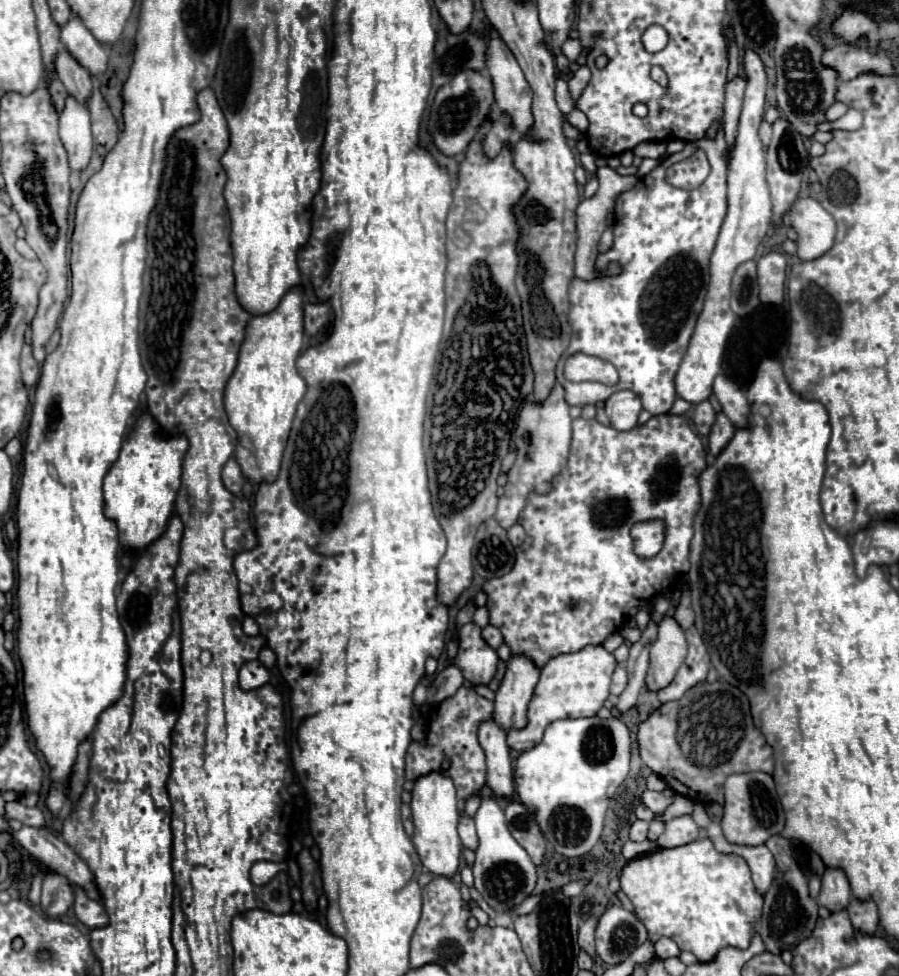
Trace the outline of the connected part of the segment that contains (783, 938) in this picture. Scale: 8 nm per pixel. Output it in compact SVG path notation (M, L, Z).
M775 837L775 839L769 839L767 847L775 857L777 877L773 879L769 891L765 893L763 917L757 927L757 933L761 935L761 939L765 943L765 951L769 951L773 955L781 955L781 951L793 951L797 947L797 943L811 937L815 923L817 923L819 907L815 903L815 899L809 895L809 881L803 875L803 871L799 869L799 865L795 863L789 841Z

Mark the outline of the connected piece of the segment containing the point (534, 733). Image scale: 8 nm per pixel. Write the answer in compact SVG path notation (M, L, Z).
M587 645L579 653L553 657L541 669L541 679L535 687L533 699L527 709L527 719L529 719L527 725L523 729L509 729L507 733L509 749L513 751L533 749L543 739L545 727L553 721L593 717L603 707L603 701L609 697L609 685L611 685L611 675L615 667L617 667L617 661L601 645Z

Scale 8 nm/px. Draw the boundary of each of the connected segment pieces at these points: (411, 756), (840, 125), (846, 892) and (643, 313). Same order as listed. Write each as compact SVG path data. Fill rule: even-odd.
M467 687L457 689L457 693L449 699L445 699L437 707L435 715L431 717L427 739L421 745L423 751L411 751L411 747L409 747L407 757L405 757L405 779L415 781L417 777L421 777L433 769L443 771L441 763L443 763L443 759L447 759L451 763L451 767L443 773L453 779L459 799L469 799L473 791L479 791L483 787L485 777L487 777L485 751L481 749L481 745L477 741L477 727L481 721L489 719L491 715L493 715L493 701L477 695L473 689L467 689Z
M849 109L841 119L837 119L837 121L833 122L824 122L818 124L817 128L819 131L831 131L833 129L845 129L845 131L853 131L855 127L859 127L861 125L861 121L857 123L855 121L855 111L853 109Z
M829 867L823 873L823 885L821 885L817 903L835 913L847 907L849 897L851 897L851 885L849 885L845 871L837 867Z
M723 125L719 127L717 135L711 139L703 139L697 143L687 143L681 153L669 155L663 159L657 169L653 169L649 175L637 181L637 185L617 199L615 205L615 225L613 225L613 247L607 253L601 253L597 257L597 267L605 269L611 261L617 261L621 265L621 275L617 277L603 277L593 281L581 281L573 279L573 285L569 287L569 323L573 329L571 343L567 351L561 355L557 363L557 381L565 387L565 399L569 405L585 407L603 403L615 393L617 389L629 389L641 397L643 409L647 409L651 415L667 413L675 401L675 371L687 351L689 339L695 329L695 321L703 309L703 299L709 285L709 257L715 249L715 241L721 229L721 223L727 213L727 141ZM695 149L703 149L707 153L707 159L711 163L711 173L703 181L701 187L693 191L677 189L669 183L663 183L665 171L689 155L693 155ZM573 353L585 353L601 357L609 363L613 363L619 371L619 383L617 385L603 385L603 383L571 383L563 377L563 363Z

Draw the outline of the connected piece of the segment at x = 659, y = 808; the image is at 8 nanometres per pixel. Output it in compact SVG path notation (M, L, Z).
M643 791L643 803L653 811L653 813L663 813L665 811L665 807L669 805L673 801L673 797L671 799L667 799L663 793L657 793L657 791Z

